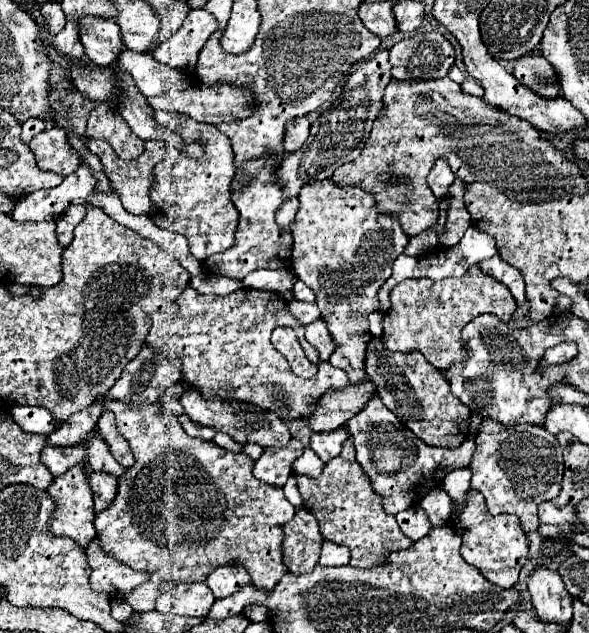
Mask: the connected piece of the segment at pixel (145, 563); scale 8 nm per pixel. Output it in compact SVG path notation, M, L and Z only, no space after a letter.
M105 400L103 404L115 414L117 430L131 444L137 462L119 478L117 496L109 508L97 514L95 530L101 550L107 556L115 556L133 570L147 572L151 576L149 582L143 582L125 596L133 610L139 614L155 610L155 598L159 596L163 582L203 582L217 566L231 562L247 568L255 588L271 592L271 588L275 588L287 572L287 568L281 564L283 560L279 552L283 540L281 526L295 514L295 508L287 502L283 490L279 486L267 486L255 480L251 474L253 460L245 452L227 452L215 442L187 436L177 418L159 416L159 412L155 412L159 404L149 404L147 408L139 410L127 408L127 404L119 404L119 400Z

